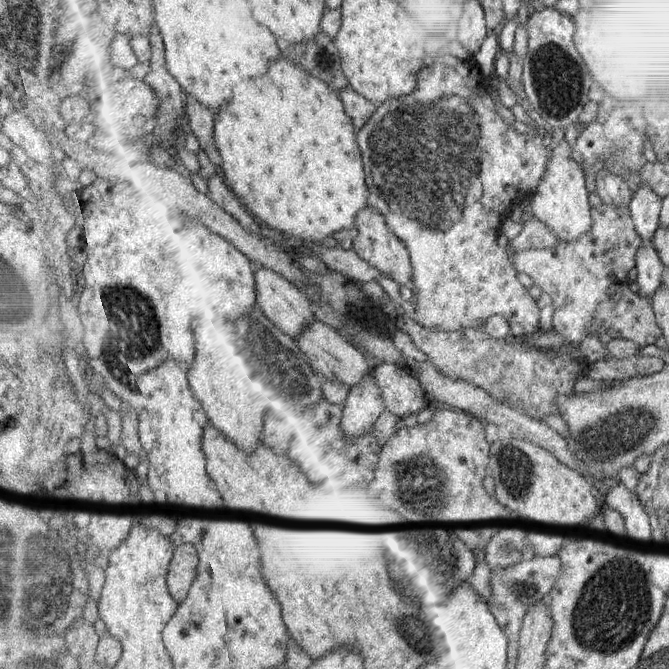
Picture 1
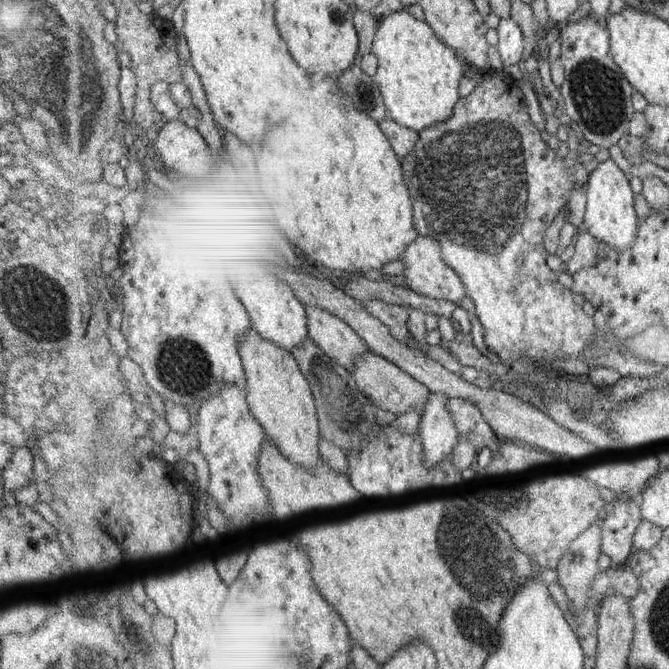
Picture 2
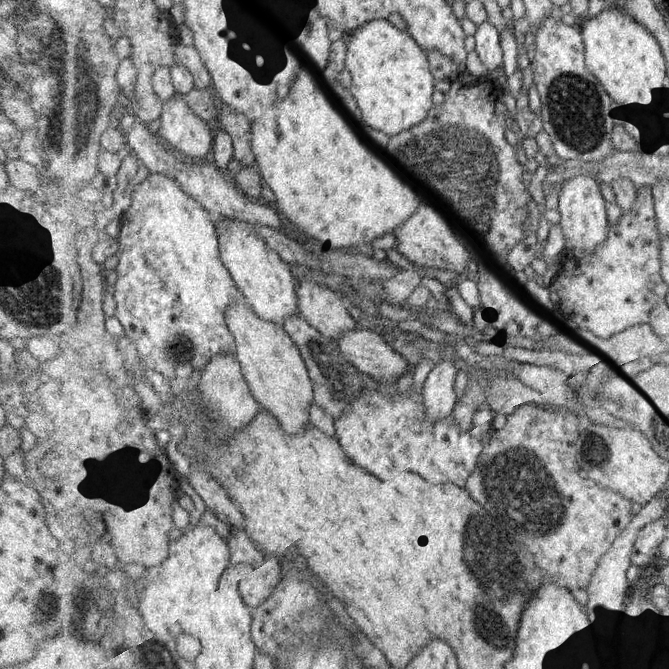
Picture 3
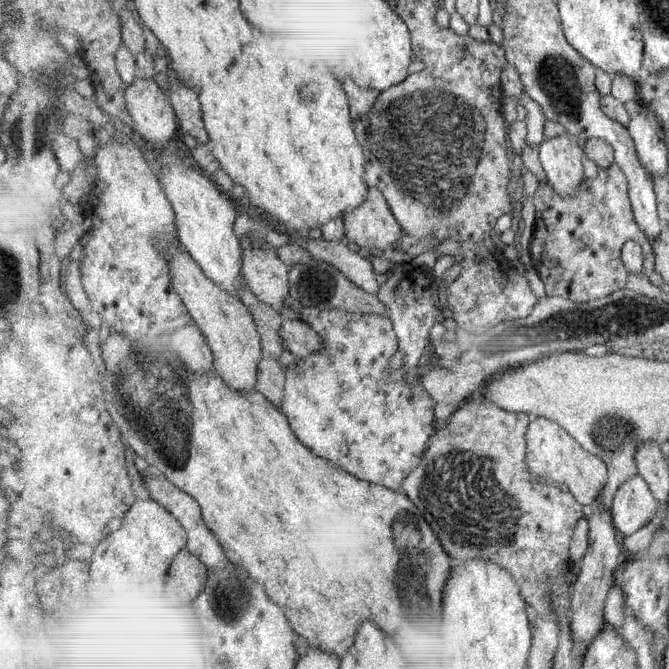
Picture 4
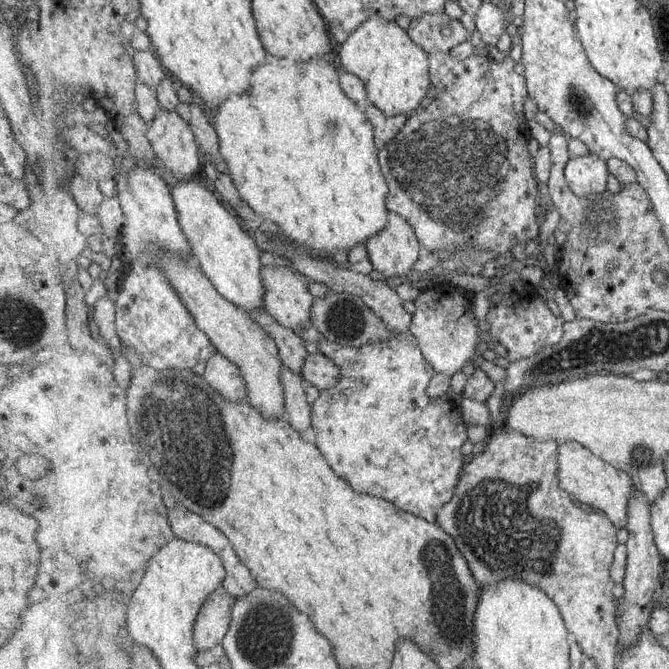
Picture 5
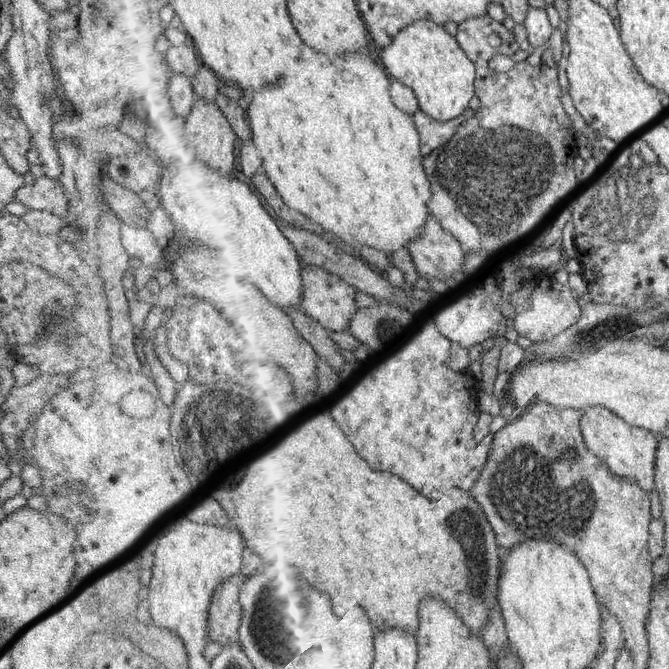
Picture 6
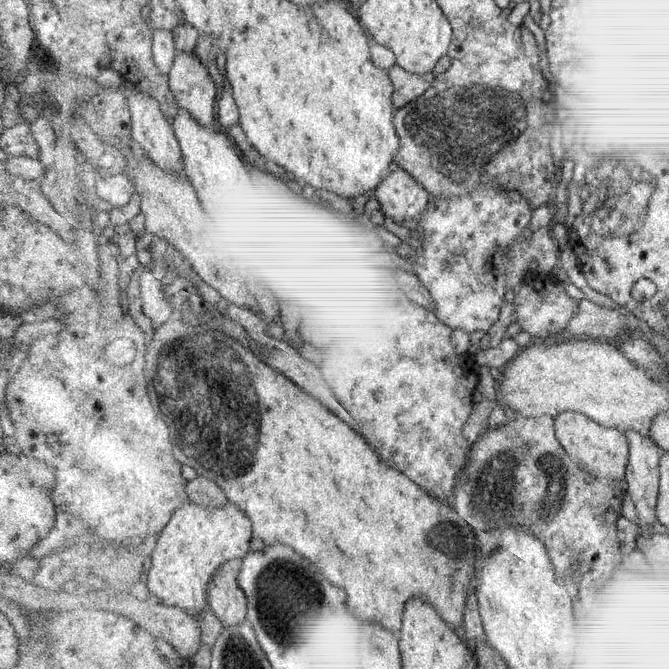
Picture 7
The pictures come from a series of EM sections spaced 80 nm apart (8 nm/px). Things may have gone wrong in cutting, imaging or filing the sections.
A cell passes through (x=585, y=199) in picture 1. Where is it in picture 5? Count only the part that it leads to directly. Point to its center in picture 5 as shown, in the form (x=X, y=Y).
(x=588, y=174)

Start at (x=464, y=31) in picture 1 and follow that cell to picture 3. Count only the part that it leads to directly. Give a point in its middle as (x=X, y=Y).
(x=488, y=43)

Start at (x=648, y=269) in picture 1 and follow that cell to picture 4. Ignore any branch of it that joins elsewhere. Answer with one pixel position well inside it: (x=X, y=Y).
(x=553, y=71)

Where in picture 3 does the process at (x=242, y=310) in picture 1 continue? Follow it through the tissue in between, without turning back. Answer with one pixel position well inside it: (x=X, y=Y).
(x=271, y=287)

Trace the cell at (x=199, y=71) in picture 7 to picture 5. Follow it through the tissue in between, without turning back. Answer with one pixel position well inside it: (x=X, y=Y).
(x=173, y=136)

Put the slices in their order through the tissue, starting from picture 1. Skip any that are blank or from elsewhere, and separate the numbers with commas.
1, 2, 3, 4, 5, 6, 7

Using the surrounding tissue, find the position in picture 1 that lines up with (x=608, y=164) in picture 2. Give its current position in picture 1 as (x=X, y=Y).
(x=564, y=148)

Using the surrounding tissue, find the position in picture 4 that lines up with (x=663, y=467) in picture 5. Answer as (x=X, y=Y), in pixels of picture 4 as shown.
(x=630, y=445)

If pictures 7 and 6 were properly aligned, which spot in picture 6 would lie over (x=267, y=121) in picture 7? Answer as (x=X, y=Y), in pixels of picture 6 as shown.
(x=291, y=160)

